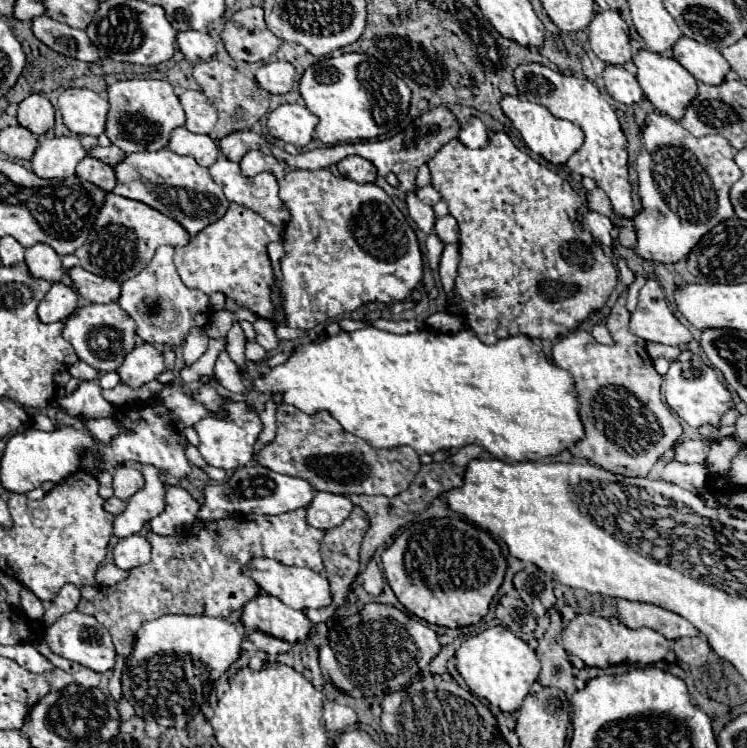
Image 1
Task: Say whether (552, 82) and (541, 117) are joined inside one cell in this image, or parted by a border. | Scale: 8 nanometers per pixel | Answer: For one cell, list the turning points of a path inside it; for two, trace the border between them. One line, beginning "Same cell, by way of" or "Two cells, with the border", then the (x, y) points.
Two cells, with the border (519, 96), (529, 100), (529, 102), (545, 106), (553, 116), (570, 120), (580, 128)

